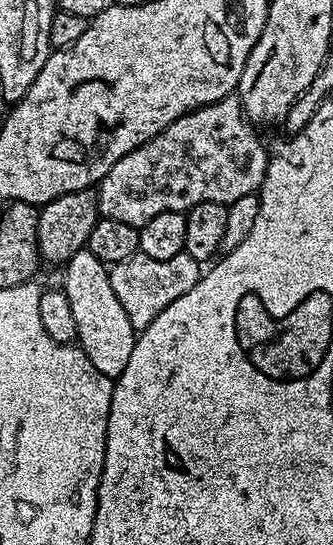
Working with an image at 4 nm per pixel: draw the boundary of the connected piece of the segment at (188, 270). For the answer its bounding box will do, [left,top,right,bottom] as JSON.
[109,251,204,331]

